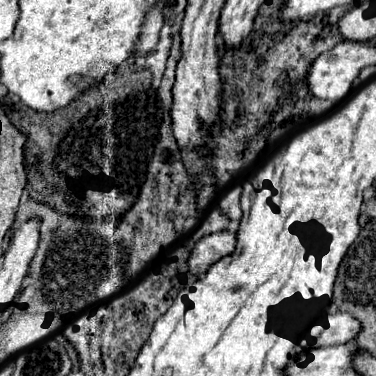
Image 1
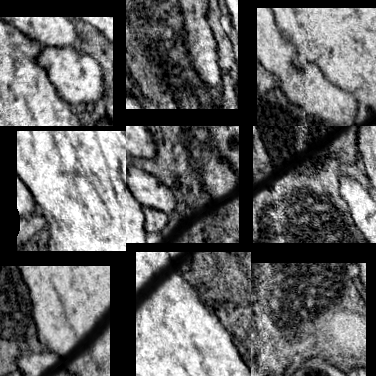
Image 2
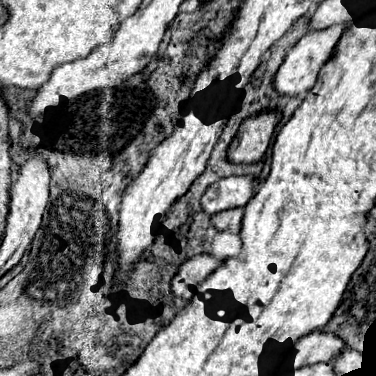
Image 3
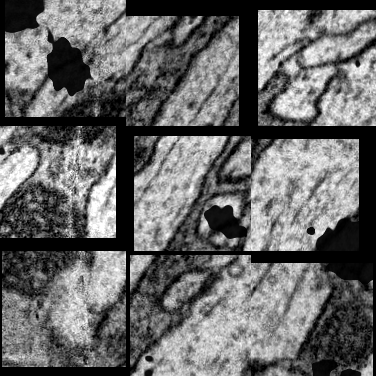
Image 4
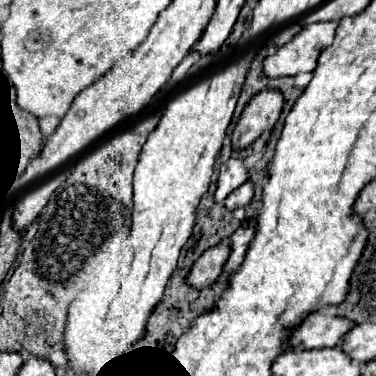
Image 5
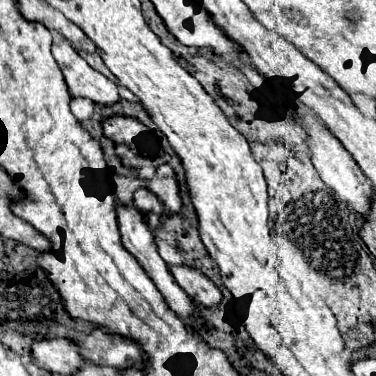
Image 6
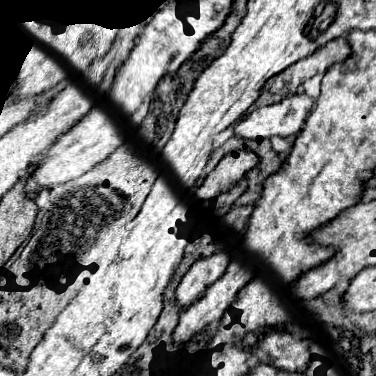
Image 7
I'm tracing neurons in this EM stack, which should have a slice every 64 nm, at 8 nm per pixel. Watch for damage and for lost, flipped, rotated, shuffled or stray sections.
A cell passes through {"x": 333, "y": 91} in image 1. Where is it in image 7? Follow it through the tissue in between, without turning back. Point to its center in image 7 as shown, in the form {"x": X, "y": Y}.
{"x": 286, "y": 119}

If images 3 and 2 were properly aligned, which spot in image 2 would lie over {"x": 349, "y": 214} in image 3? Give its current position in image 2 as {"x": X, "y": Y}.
{"x": 69, "y": 216}

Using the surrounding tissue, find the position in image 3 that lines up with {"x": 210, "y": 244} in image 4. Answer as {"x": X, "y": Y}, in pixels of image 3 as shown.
{"x": 205, "y": 226}

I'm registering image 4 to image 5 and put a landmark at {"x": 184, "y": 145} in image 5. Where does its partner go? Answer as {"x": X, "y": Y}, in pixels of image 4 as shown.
{"x": 161, "y": 184}

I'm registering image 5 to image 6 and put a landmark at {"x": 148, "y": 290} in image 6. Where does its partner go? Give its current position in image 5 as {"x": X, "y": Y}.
{"x": 250, "y": 275}

